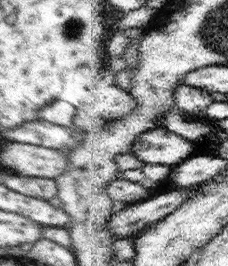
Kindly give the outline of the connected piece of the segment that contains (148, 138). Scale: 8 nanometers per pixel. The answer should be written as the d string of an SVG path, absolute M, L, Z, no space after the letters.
M159 126L144 134L133 145L133 152L147 163L179 165L197 153L197 144L181 134Z

